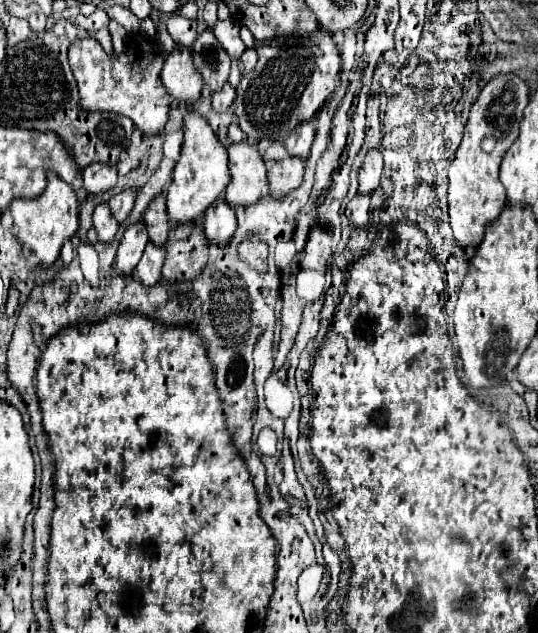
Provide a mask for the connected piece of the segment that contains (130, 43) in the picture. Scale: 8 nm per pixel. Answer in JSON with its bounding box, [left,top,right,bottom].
[68,36,170,136]

